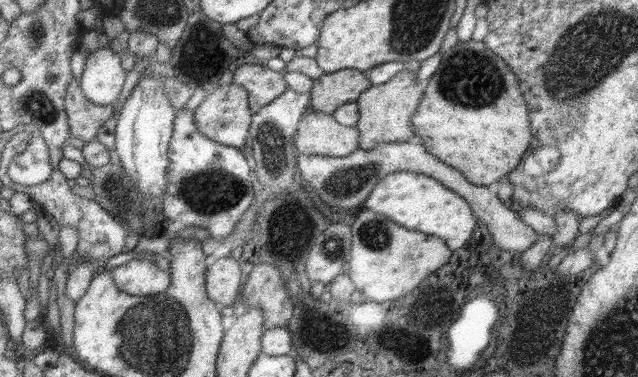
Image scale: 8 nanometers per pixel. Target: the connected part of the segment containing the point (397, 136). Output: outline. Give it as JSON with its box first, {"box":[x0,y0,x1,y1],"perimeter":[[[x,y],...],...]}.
{"box":[356,68,423,149],"perimeter":[[[407,68],[400,69],[396,76],[386,83],[370,86],[356,98],[358,106],[358,148],[372,149],[380,143],[400,143],[414,139],[411,128],[411,117],[420,101],[423,90],[416,84],[416,73],[408,72]]]}

